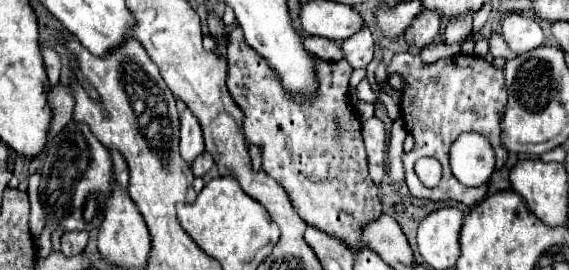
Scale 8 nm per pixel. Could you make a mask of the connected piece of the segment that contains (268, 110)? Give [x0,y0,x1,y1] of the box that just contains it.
[228,27,382,253]

